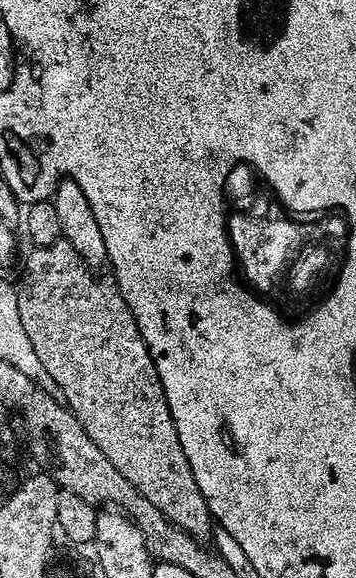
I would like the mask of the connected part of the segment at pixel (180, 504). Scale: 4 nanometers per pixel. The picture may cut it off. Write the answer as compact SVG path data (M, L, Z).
M58 239L51 245L43 248L34 246L30 250L31 252L26 256L26 265L22 268L22 282L20 281L17 285L20 317L25 333L28 334L29 341L32 342L32 347L36 350L41 364L49 374L52 374L53 380L60 384L66 399L66 407L80 422L80 426L84 426L88 438L92 438L92 442L96 442L96 446L100 446L104 458L108 458L108 462L112 462L112 466L116 466L116 470L120 470L120 474L124 474L124 478L128 478L128 482L132 482L132 486L136 486L138 493L144 498L148 498L148 502L152 502L152 506L156 506L156 510L160 510L160 514L164 514L164 518L168 522L180 526L180 530L184 530L192 538L203 542L209 541L212 536L212 517L204 502L204 494L200 494L200 486L196 486L196 478L192 478L192 466L188 466L188 458L184 458L184 446L180 446L180 434L176 434L176 422L172 422L172 414L168 410L160 374L156 374L156 366L152 362L148 346L136 326L136 318L132 314L132 310L128 310L128 302L124 302L124 298L120 294L118 285L114 283L113 279L106 277L105 280L104 277L98 276L102 274L96 274L95 269L91 268L89 264L83 264L80 254L66 240Z

